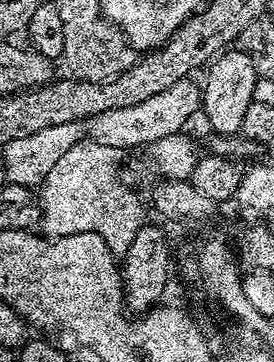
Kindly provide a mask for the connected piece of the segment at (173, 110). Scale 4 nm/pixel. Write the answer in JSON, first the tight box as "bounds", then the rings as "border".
{"bounds":[86,78,201,151],"border":[[[190,78],[181,79],[171,88],[146,98],[140,104],[106,109],[105,112],[97,113],[86,120],[87,138],[127,151],[131,147],[145,149],[158,138],[182,132],[185,128],[183,126],[197,115],[201,107],[200,84],[191,82]]]}

